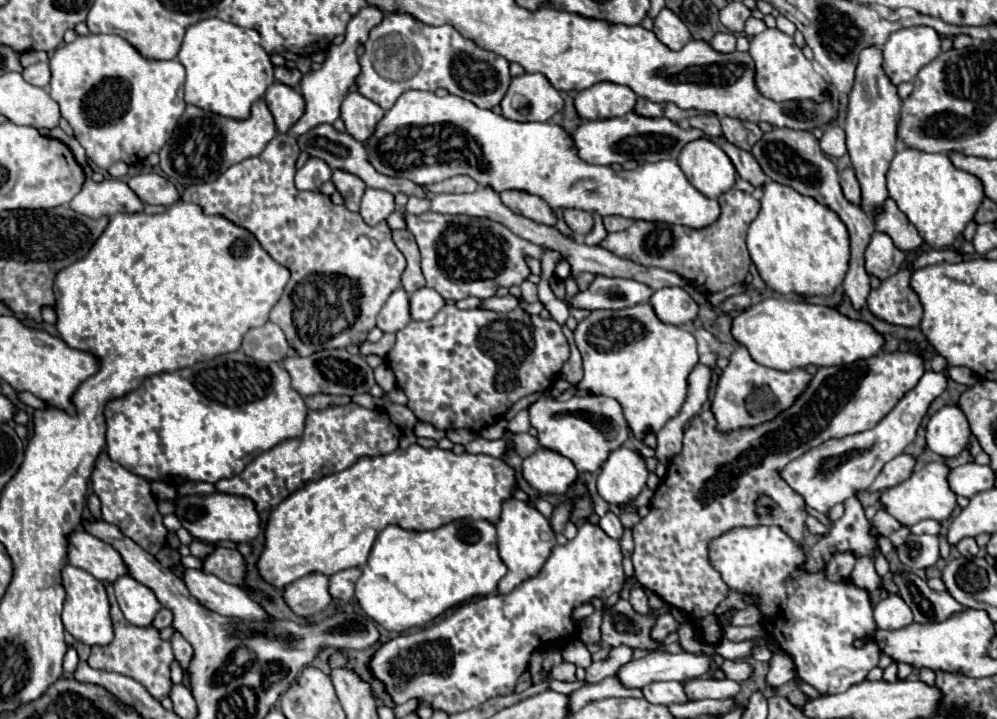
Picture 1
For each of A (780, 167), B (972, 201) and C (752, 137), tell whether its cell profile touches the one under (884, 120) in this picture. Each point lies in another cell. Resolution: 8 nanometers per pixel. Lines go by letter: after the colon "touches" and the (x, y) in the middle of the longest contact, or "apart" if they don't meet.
A: touches (865, 210)
B: touches (888, 168)
C: apart

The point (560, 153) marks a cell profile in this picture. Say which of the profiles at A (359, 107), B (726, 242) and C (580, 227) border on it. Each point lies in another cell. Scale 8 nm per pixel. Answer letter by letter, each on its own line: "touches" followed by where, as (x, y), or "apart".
A: touches (375, 127)
B: touches (710, 223)
C: touches (579, 209)

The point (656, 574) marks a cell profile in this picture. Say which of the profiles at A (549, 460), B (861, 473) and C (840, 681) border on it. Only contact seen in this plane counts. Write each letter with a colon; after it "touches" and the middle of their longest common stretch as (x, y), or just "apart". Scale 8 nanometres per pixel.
A: apart
B: touches (841, 437)
C: touches (743, 526)

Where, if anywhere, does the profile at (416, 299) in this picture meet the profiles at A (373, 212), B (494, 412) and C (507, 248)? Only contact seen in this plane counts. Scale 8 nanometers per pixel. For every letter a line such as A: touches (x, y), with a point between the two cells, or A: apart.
A: apart
B: touches (428, 319)
C: touches (438, 292)

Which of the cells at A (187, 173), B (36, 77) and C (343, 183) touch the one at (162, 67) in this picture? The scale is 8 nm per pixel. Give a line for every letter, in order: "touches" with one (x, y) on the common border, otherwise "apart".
A: touches (174, 129)
B: touches (49, 75)
C: apart

